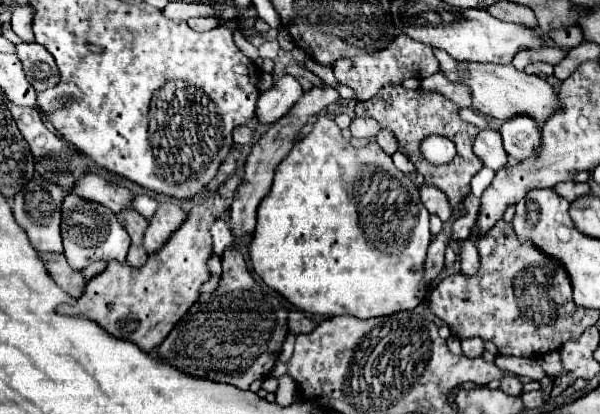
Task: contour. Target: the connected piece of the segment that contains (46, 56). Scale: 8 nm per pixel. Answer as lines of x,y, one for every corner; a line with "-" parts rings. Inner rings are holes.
21,42
17,46
17,56
23,62
23,70
25,70
27,80
31,82
31,86
37,92
47,90
49,86
51,88
57,86
57,82
59,82
57,64
55,64
53,56
41,44
37,44
37,42
31,42
31,44

